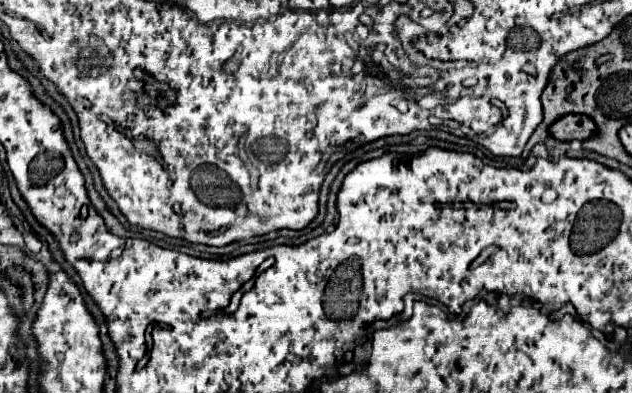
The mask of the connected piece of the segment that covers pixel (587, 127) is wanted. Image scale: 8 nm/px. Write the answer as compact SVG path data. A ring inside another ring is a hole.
M566 114L558 118L550 128L550 136L556 140L568 142L568 140L586 140L596 132L594 122L588 116L582 114Z

